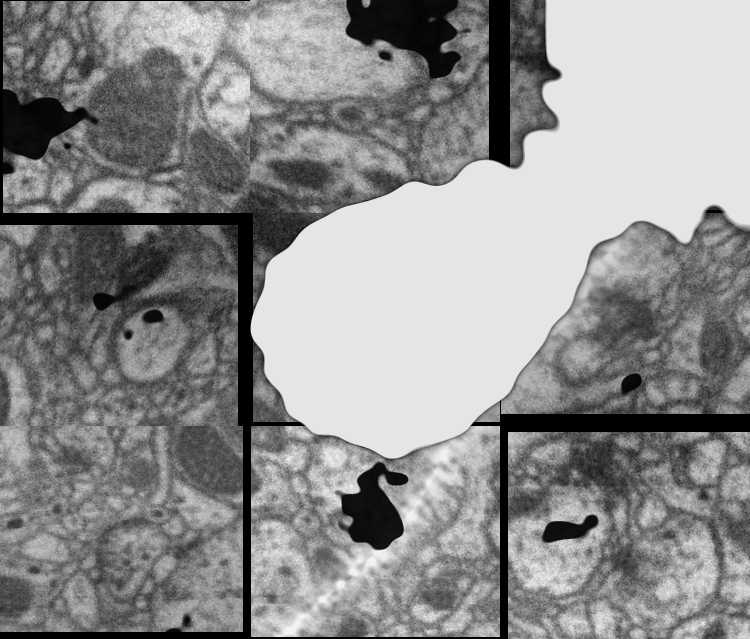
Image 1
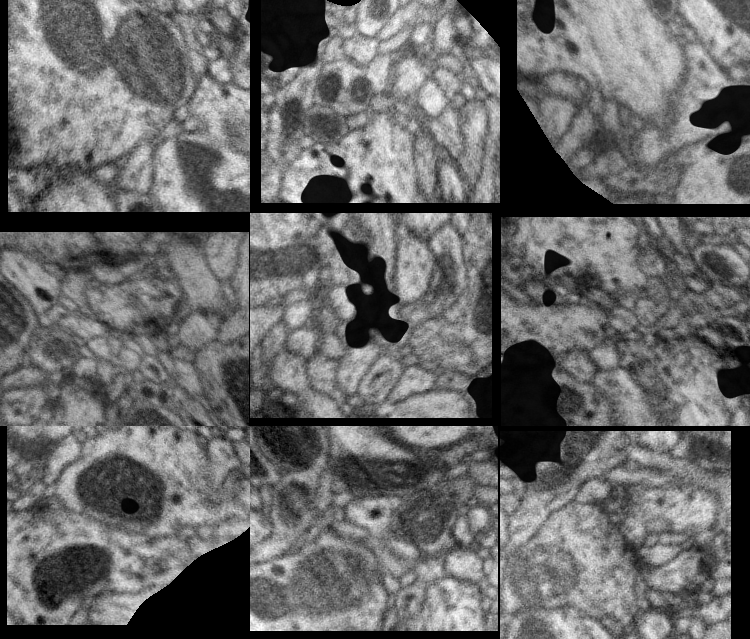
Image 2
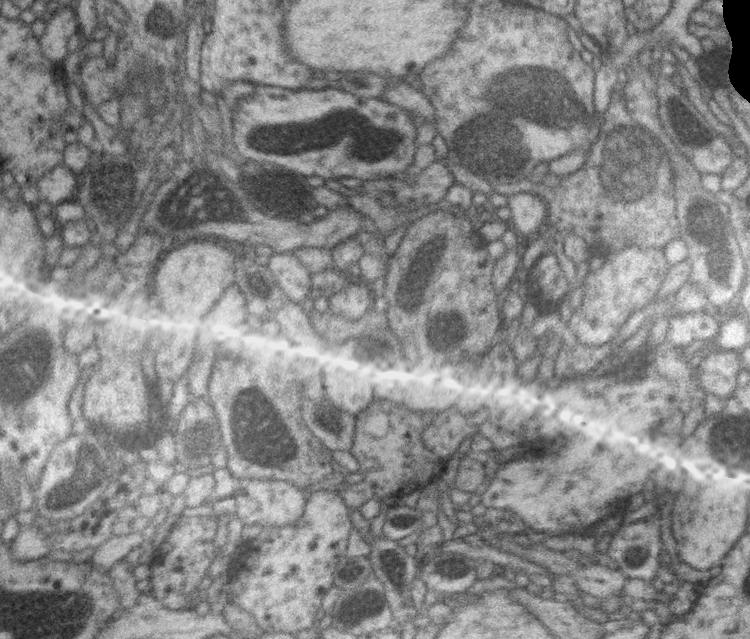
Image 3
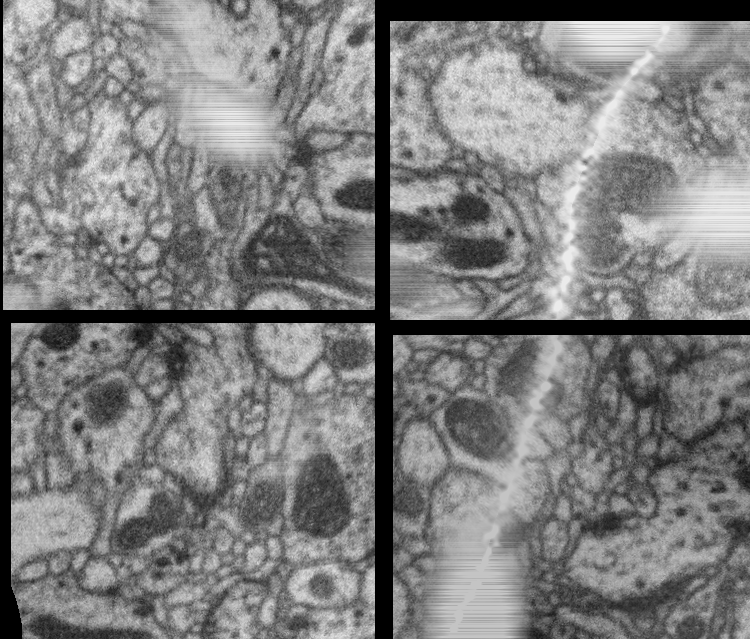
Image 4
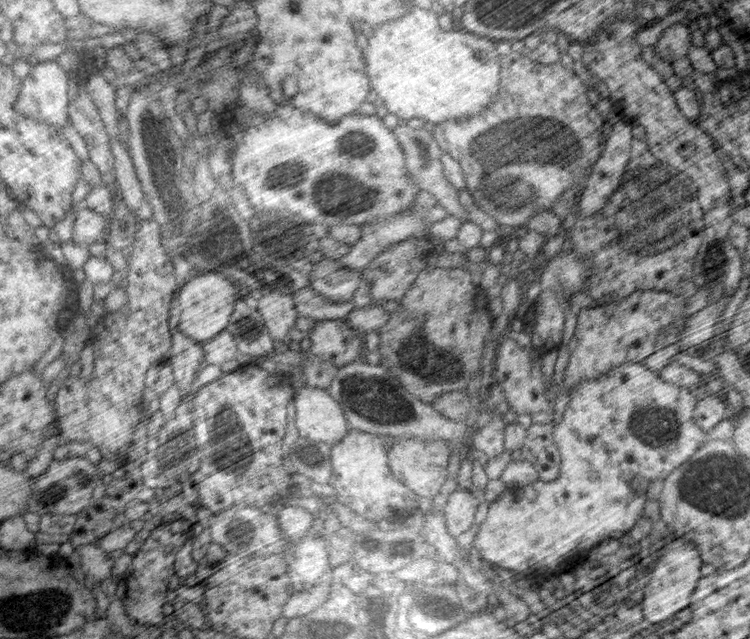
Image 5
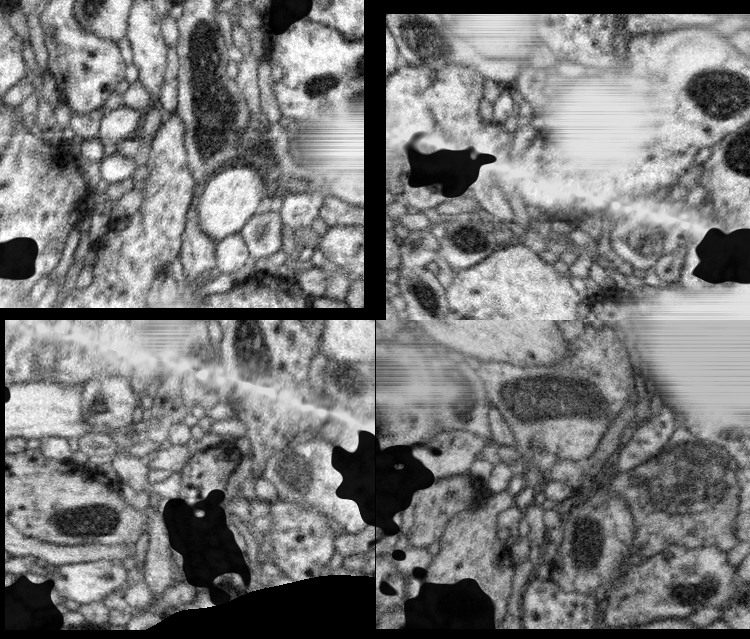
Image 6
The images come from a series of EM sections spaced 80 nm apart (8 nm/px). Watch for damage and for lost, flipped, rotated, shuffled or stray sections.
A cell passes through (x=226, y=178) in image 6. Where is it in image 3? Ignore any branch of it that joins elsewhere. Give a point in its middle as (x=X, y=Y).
(x=191, y=277)

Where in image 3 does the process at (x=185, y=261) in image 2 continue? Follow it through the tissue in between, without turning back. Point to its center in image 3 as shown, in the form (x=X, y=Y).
(x=149, y=620)

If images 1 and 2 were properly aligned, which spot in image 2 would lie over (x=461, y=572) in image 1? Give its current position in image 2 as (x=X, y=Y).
(x=681, y=267)

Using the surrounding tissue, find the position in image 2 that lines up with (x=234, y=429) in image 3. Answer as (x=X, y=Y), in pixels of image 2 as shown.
(x=17, y=333)

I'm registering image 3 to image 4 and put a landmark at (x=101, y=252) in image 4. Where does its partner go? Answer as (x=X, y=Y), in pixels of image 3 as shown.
(x=8, y=183)

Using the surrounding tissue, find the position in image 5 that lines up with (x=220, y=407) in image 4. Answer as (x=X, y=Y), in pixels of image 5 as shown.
(x=131, y=377)

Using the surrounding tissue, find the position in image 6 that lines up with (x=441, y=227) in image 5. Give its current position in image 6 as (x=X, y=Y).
(x=476, y=469)

